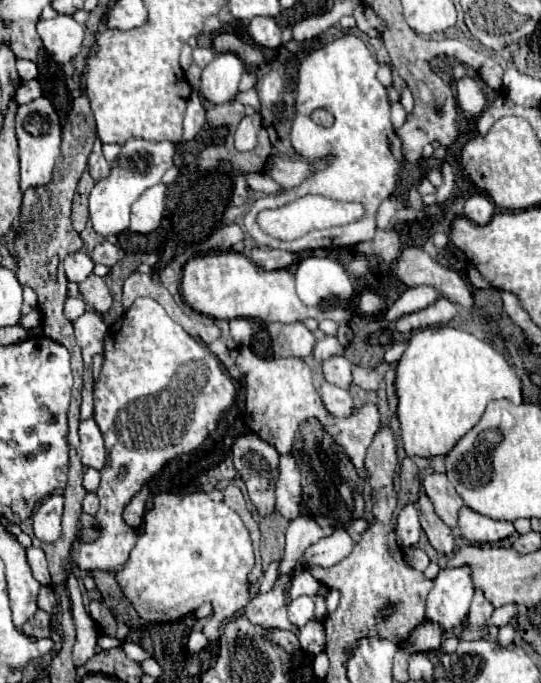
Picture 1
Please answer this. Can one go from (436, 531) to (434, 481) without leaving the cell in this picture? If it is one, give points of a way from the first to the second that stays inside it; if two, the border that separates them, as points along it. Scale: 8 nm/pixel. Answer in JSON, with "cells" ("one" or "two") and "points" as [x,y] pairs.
{"cells":"two","points":[[422,492],[430,498],[436,514],[448,526],[456,529]]}

